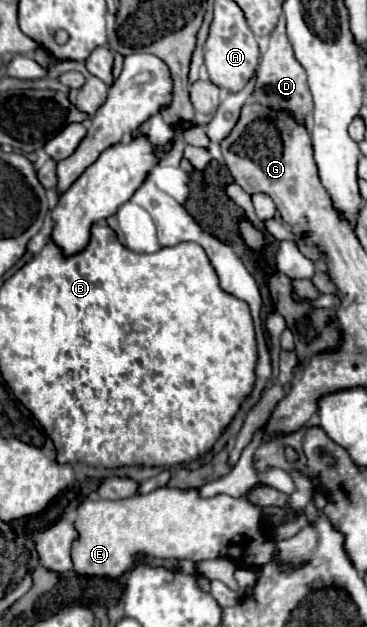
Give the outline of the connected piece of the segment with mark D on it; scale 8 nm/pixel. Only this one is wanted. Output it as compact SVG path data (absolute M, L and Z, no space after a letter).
M281 17L275 31L269 37L269 47L261 57L261 63L257 67L257 81L255 81L255 99L257 103L271 107L271 109L283 109L289 111L297 119L305 119L307 113L313 107L311 93L307 87L307 75L301 63L295 59L291 43L285 33L285 19Z

